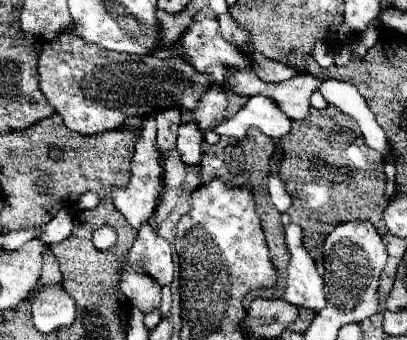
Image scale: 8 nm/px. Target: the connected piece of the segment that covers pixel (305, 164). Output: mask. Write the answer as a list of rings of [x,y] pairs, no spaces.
[[[328,104],[324,110],[312,108],[304,120],[292,122],[292,130],[280,140],[280,148],[282,148],[280,178],[284,182],[286,192],[294,200],[292,206],[288,208],[288,216],[292,218],[292,222],[302,226],[304,246],[314,260],[322,260],[324,240],[340,222],[370,220],[380,234],[386,234],[382,212],[390,200],[384,196],[384,190],[386,190],[384,156],[366,146],[362,132],[358,132],[358,126],[350,124],[350,116],[346,116],[332,104]]]

